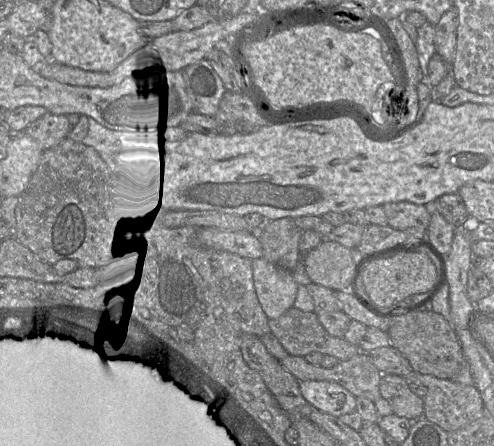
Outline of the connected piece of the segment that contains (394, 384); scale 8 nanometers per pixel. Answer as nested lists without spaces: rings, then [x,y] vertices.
[[[382,374],[379,390],[386,399],[393,413],[415,421],[424,415],[424,400],[415,395],[409,388],[405,377],[395,374]]]

